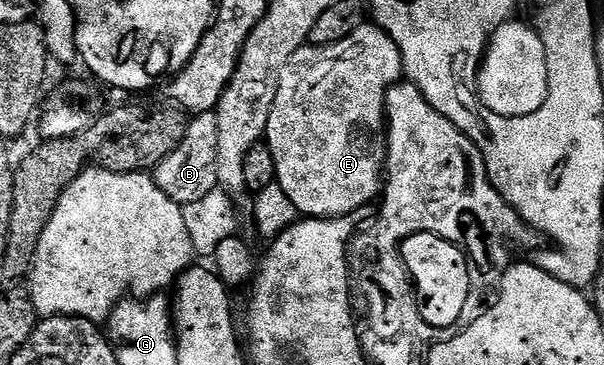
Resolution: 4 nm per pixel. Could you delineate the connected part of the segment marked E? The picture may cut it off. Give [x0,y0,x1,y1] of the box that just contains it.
[265,25,403,219]

